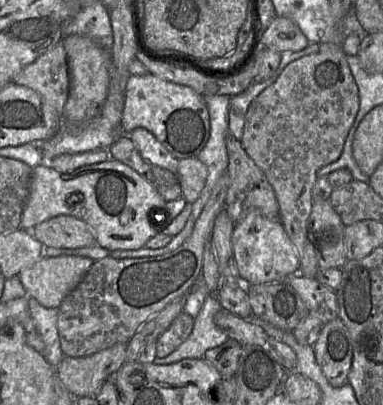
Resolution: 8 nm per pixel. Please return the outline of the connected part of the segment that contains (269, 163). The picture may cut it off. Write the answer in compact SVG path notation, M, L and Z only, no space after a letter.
M318 43L319 51L289 63L278 78L251 102L245 116L240 141L247 155L263 171L273 187L279 205L279 219L300 260L304 277L314 279L319 269L315 249L307 235L307 222L312 211L312 189L317 171L336 161L359 110L358 87L339 43Z

